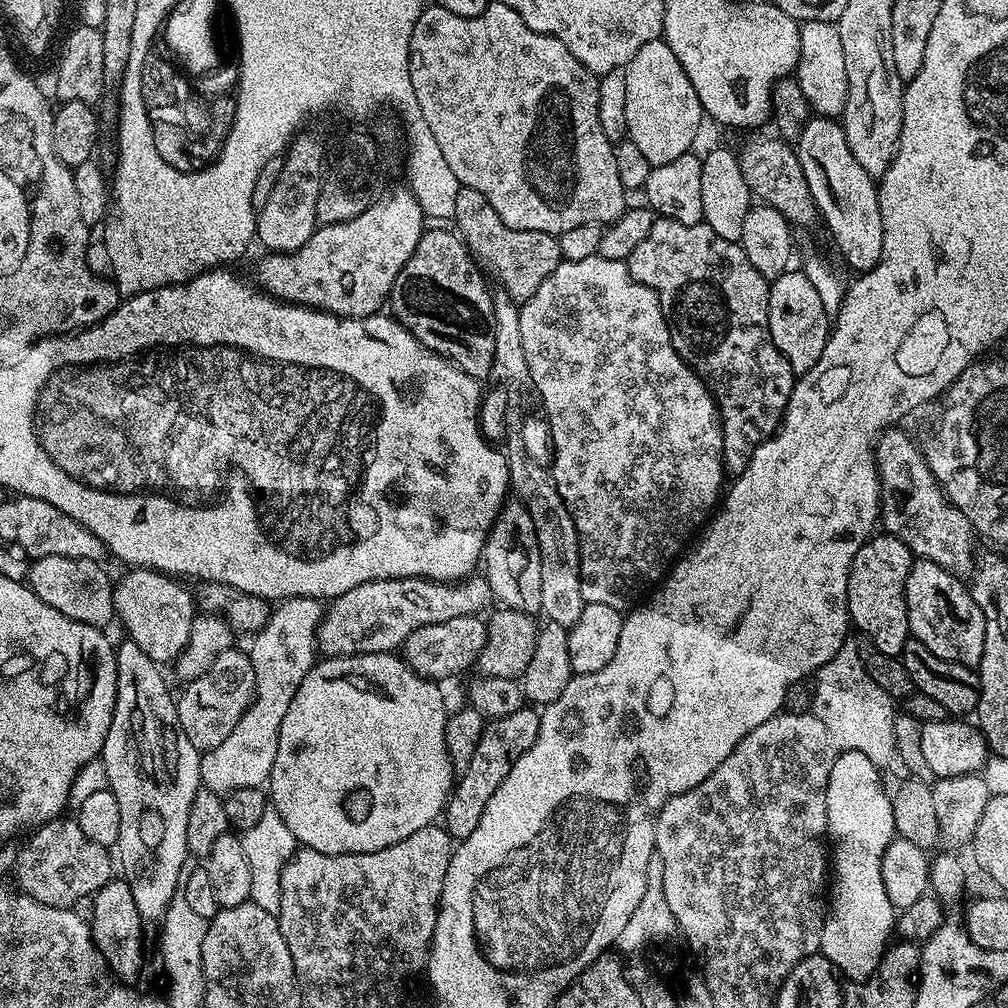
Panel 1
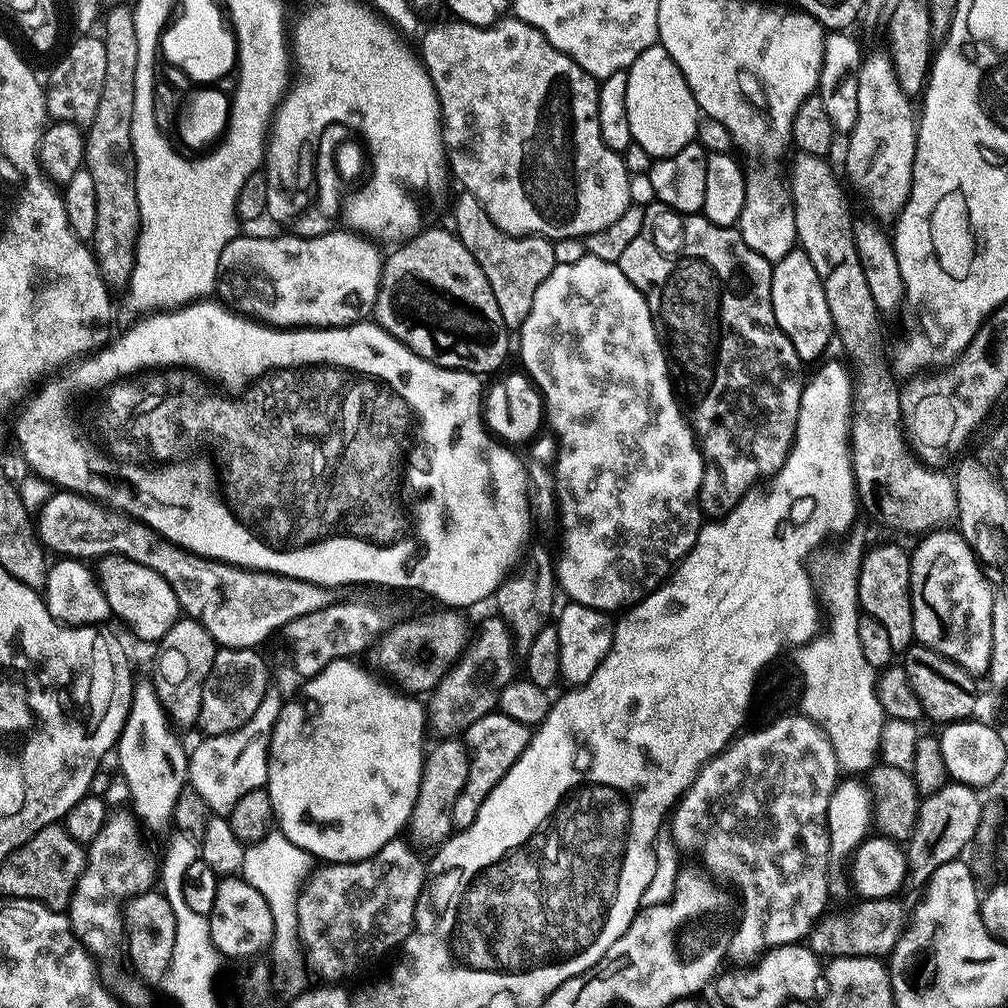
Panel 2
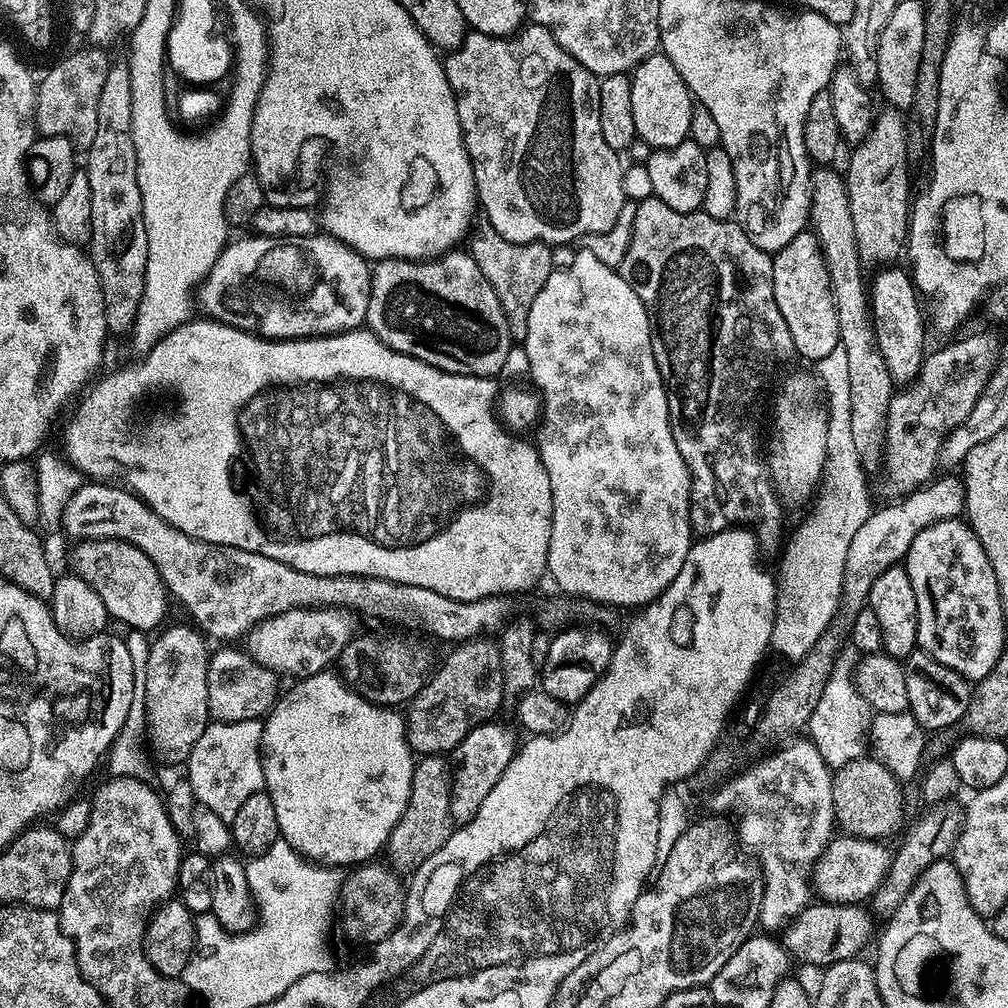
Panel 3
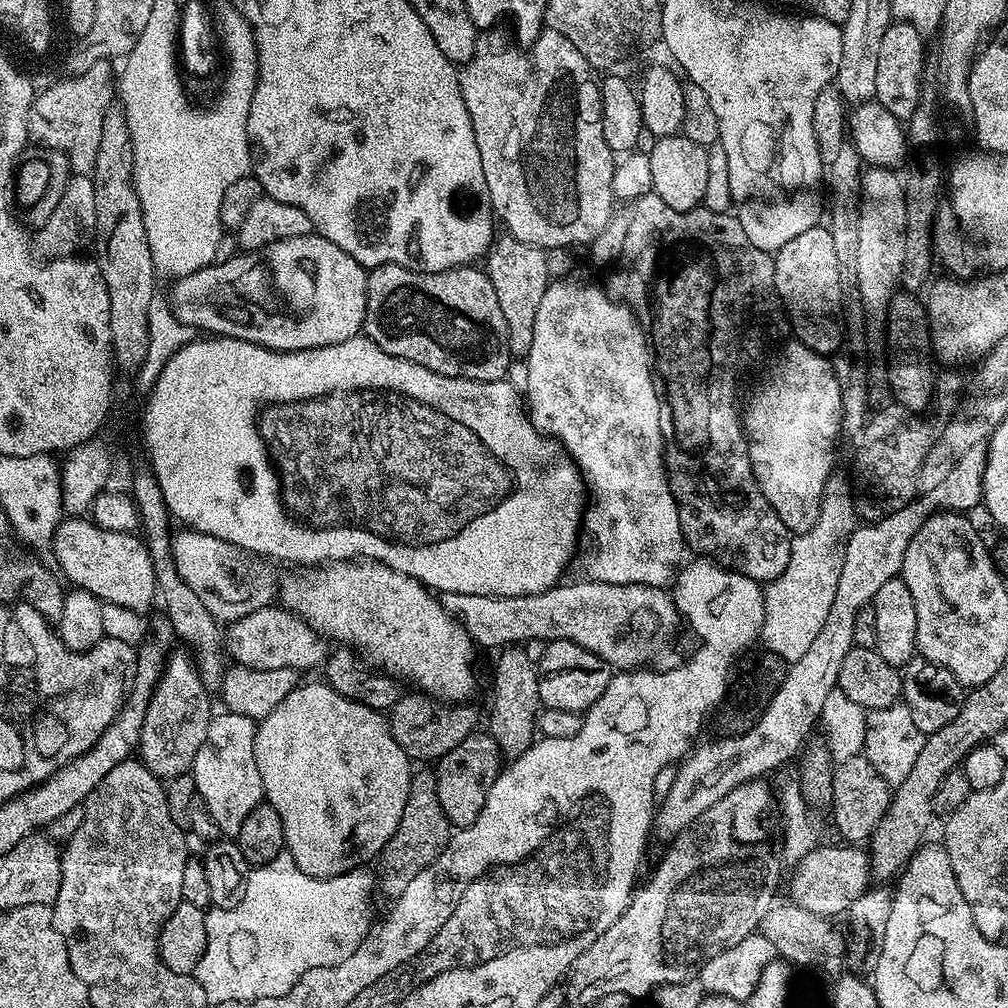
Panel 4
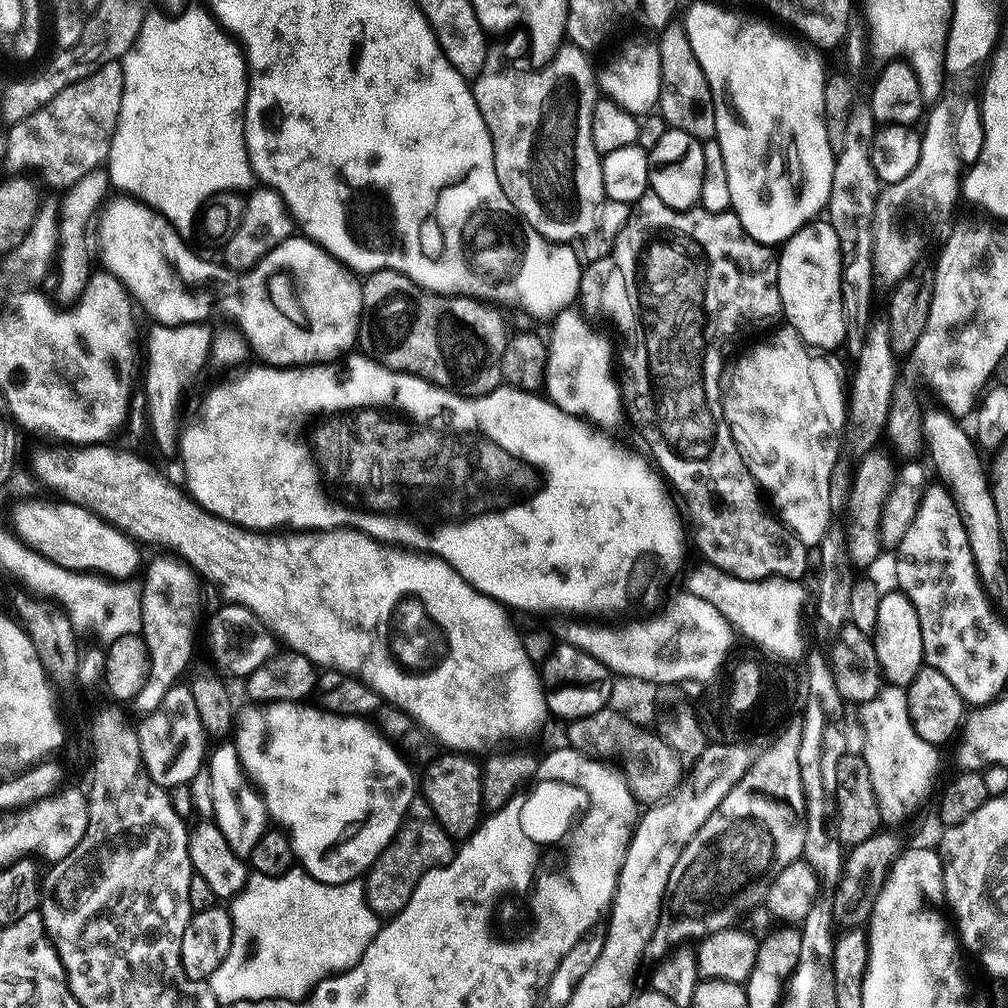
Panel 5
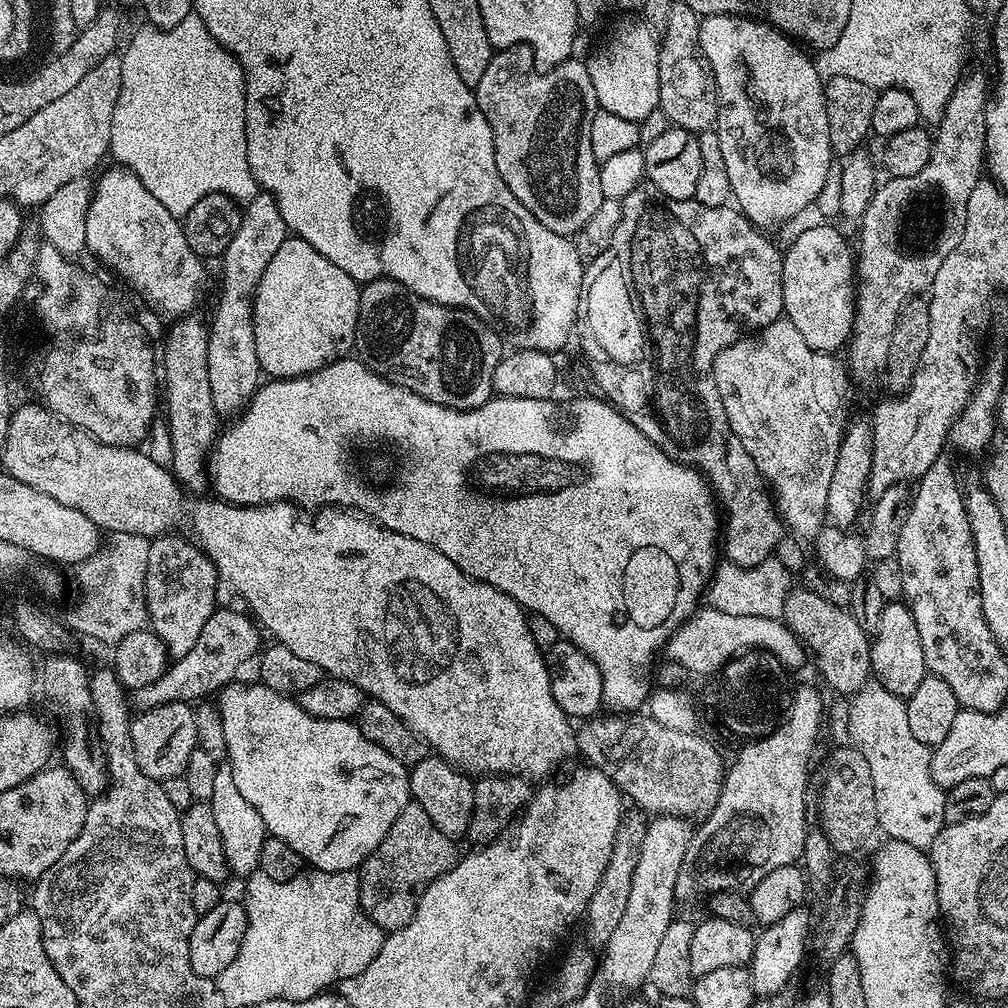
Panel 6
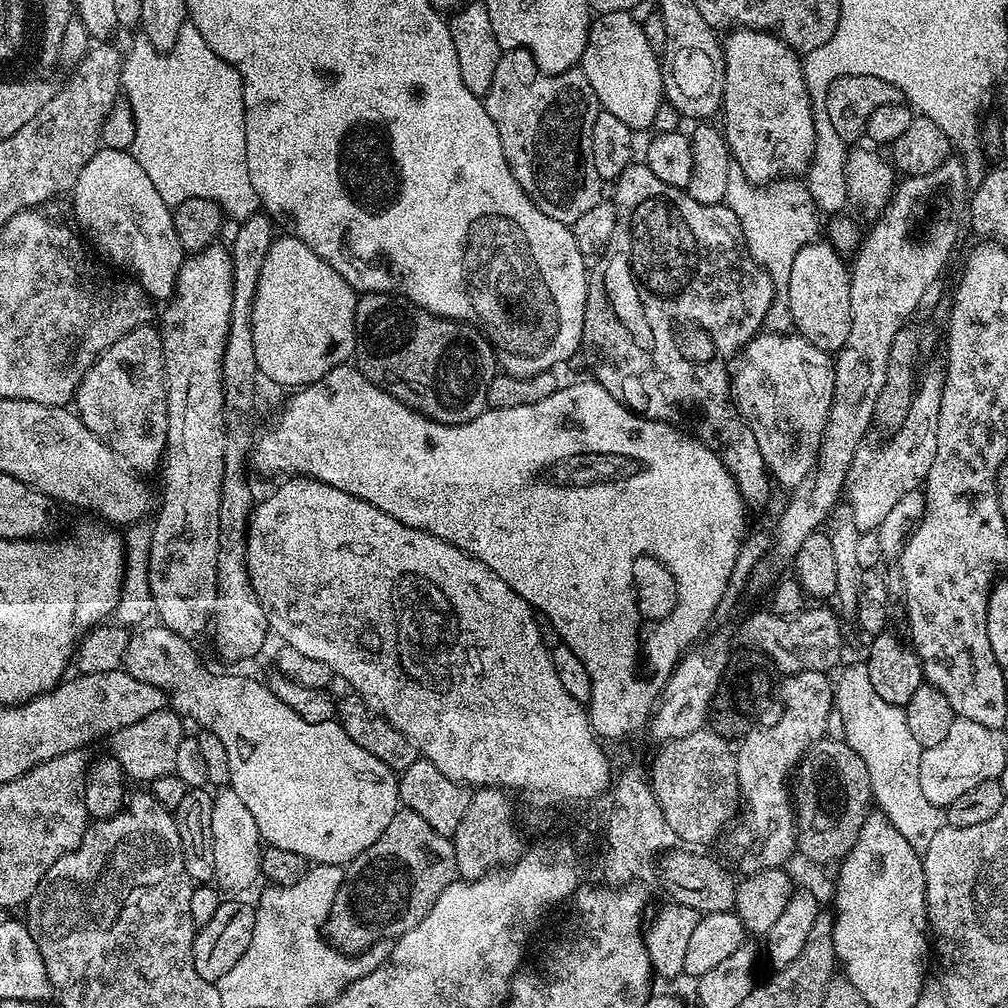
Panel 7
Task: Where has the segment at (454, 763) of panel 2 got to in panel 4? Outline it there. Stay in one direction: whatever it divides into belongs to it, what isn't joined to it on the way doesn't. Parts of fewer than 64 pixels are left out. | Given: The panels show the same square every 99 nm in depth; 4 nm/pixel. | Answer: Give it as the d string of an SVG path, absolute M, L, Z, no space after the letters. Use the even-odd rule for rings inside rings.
M413 771L410 790L406 794L406 806L402 810L402 818L398 822L398 830L386 842L384 851L378 857L378 888L389 898L401 896L410 886L416 875L422 874L430 862L434 862L443 854L452 839L454 829L452 823L442 814L442 802L438 802L438 782L435 771Z

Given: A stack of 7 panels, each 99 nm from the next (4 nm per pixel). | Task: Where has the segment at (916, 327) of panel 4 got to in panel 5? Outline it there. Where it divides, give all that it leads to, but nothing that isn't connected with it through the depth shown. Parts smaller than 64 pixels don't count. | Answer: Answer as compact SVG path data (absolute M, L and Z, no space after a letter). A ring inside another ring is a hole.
M936 408L930 409L928 413L925 411L920 417L922 440L928 443L928 456L932 459L930 468L935 475L936 472L940 475L937 476L939 483L947 488L958 506L964 529L970 538L970 548L974 554L980 583L989 593L995 594L1004 584L1006 545L1002 542L1002 534L998 526L998 510L994 506L990 480L986 475L985 465L983 468L980 462L981 453L969 429L967 432L956 421L959 419L953 413Z

